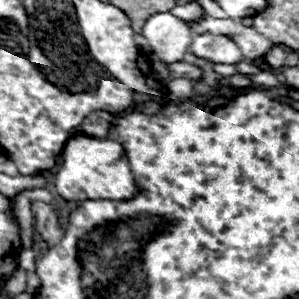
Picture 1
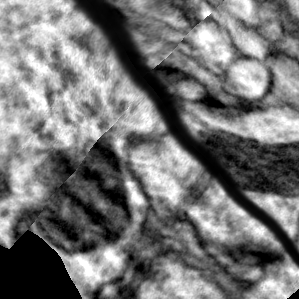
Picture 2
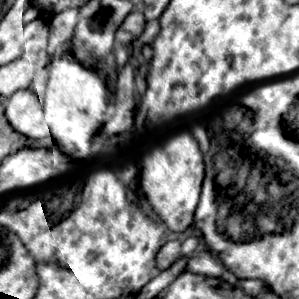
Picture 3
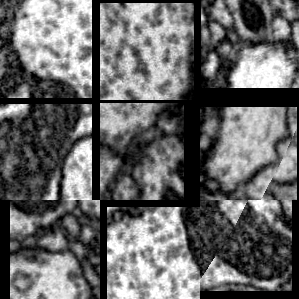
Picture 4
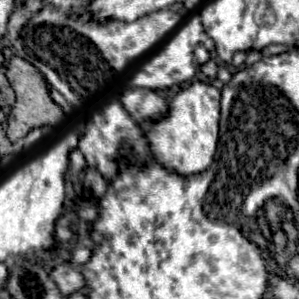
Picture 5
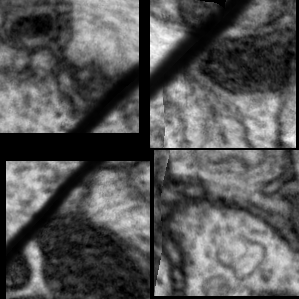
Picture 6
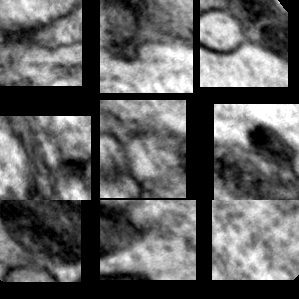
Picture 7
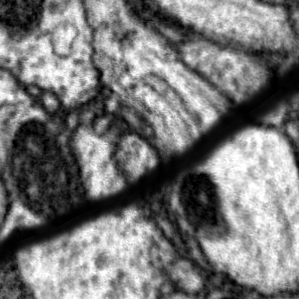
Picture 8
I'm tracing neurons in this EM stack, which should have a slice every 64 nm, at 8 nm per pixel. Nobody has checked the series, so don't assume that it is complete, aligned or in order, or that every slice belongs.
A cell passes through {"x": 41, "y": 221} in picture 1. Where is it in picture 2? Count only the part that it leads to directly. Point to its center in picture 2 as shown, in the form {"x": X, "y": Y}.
{"x": 166, "y": 244}

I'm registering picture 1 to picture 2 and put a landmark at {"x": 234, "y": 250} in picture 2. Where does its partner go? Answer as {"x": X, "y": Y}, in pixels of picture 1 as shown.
{"x": 0, "y": 151}

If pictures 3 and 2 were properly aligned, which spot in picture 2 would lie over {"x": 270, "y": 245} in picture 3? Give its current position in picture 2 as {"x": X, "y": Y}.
{"x": 87, "y": 257}

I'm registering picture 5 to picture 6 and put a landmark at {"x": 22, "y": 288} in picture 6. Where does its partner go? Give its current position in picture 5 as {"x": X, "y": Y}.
{"x": 286, "y": 200}

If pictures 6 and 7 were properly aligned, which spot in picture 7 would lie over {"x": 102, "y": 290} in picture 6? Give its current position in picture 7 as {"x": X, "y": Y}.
{"x": 27, "y": 229}

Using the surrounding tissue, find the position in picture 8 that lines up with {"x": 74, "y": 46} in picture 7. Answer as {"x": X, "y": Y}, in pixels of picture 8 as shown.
{"x": 192, "y": 76}

